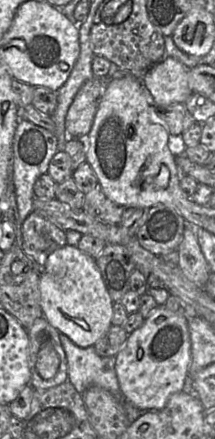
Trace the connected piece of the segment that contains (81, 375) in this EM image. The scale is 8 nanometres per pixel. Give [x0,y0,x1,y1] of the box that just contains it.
[59,333,143,422]

